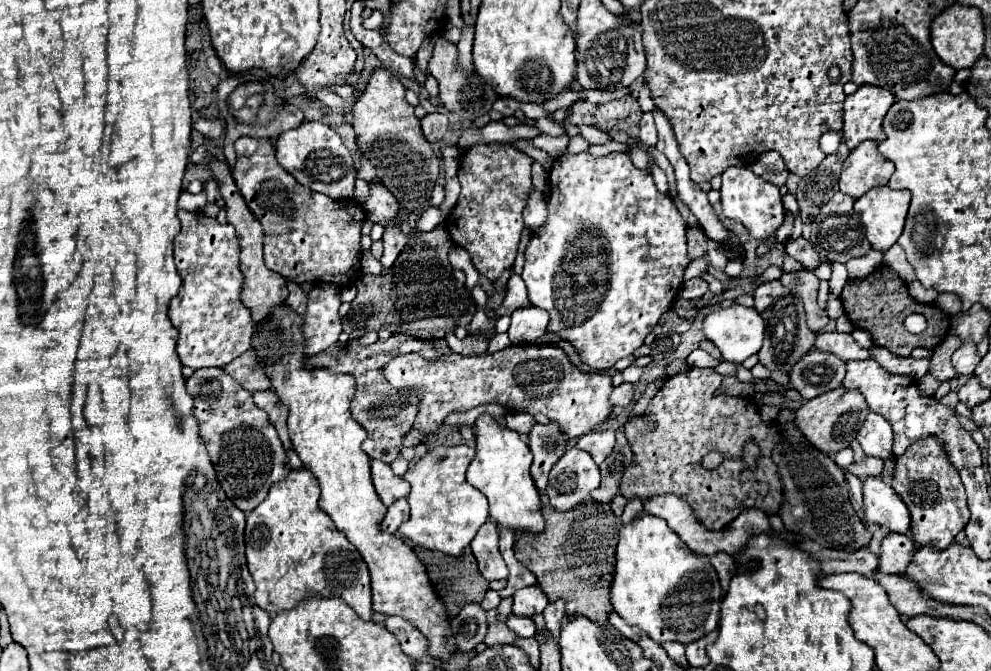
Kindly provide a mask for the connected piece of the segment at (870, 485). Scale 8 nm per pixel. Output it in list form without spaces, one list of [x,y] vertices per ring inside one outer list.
[[[876,476],[866,478],[862,484],[866,520],[886,526],[890,532],[910,534],[910,512],[892,486]]]

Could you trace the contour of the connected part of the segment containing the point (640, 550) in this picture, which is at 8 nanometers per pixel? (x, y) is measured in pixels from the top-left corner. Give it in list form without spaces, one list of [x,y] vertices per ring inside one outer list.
[[[642,512],[632,522],[622,524],[616,546],[616,568],[610,584],[610,600],[614,610],[630,624],[644,630],[654,642],[674,640],[690,644],[716,630],[720,620],[720,582],[710,558],[696,554],[680,540],[680,536],[662,520]]]

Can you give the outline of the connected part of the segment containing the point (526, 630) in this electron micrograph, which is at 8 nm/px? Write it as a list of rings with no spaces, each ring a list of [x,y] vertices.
[[[510,614],[508,620],[506,620],[506,624],[508,624],[510,630],[514,630],[514,632],[516,632],[518,636],[522,636],[522,638],[530,638],[530,636],[534,636],[534,632],[536,632],[536,626],[534,626],[532,618],[526,618],[526,616]]]

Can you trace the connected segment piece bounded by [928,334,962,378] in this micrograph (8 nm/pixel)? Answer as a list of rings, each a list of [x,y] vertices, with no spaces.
[[[948,334],[946,340],[934,350],[934,356],[930,358],[930,368],[928,372],[936,378],[954,378],[956,376],[956,370],[950,362],[954,350],[962,344],[962,340],[956,336],[956,334]]]

